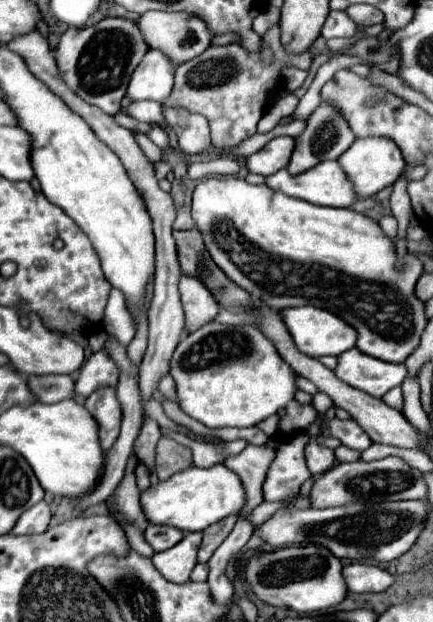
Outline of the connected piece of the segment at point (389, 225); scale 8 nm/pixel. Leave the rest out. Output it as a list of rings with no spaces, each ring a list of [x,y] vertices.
[[[385,215],[385,217],[381,217],[381,221],[379,221],[379,225],[383,227],[383,231],[389,235],[389,237],[397,237],[397,219],[393,217],[393,215]]]

